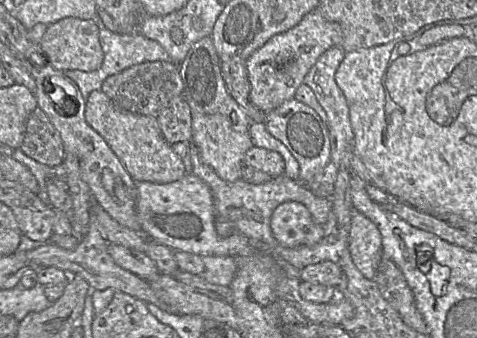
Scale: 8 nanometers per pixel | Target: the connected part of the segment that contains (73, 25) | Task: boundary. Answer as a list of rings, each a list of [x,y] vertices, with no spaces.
[[[64,18],[48,25],[39,44],[48,64],[56,70],[80,70],[91,72],[99,69],[103,63],[104,54],[99,41],[99,27],[95,20]]]

